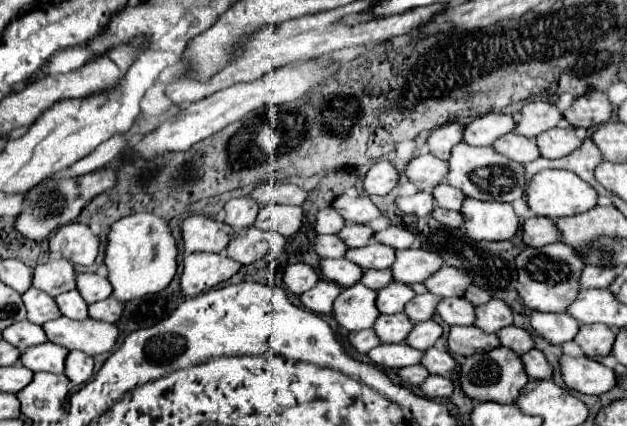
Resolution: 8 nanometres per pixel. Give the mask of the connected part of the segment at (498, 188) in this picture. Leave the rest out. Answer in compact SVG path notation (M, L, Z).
M462 141L452 149L448 165L450 165L450 171L448 171L448 177L446 177L448 185L458 187L466 197L482 199L482 201L512 203L512 201L516 201L524 195L524 189L526 189L524 165L518 163L518 161L508 159L502 153L498 153L492 145L474 147L474 145L466 145Z

